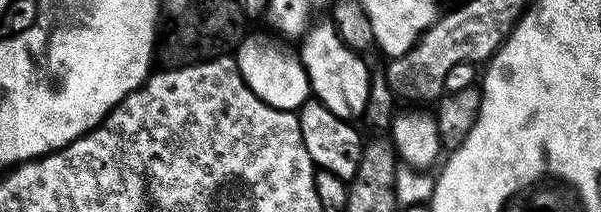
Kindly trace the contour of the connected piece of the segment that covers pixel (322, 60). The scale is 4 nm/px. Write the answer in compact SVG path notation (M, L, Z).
M331 22L312 23L303 33L301 43L303 45L299 48L300 58L298 59L301 61L304 74L307 75L310 95L320 100L333 114L337 114L337 118L348 122L358 121L362 117L365 102L369 98L371 72L368 61L360 53L345 46L339 31Z

